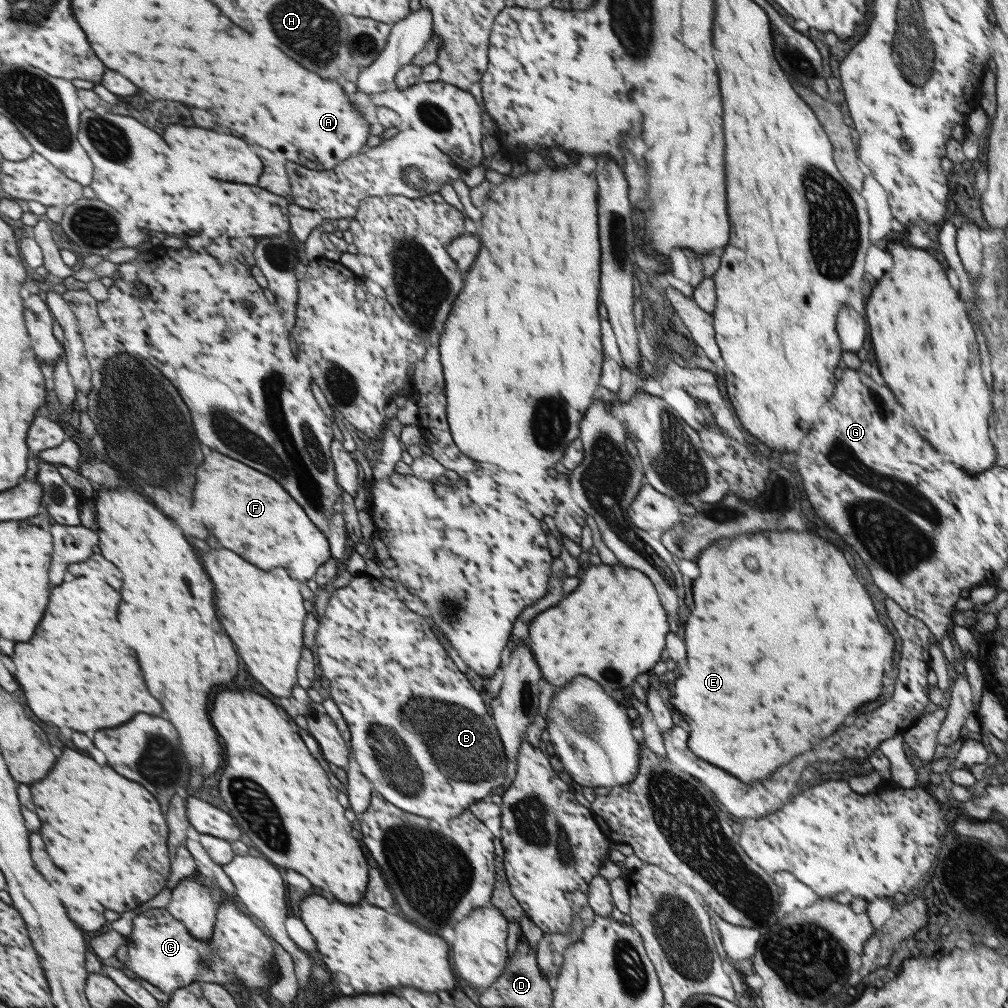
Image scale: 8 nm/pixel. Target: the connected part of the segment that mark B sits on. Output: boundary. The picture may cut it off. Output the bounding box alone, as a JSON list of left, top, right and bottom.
[315,574,507,826]

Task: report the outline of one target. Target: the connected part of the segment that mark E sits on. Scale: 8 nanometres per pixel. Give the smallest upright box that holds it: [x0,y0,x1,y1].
[669,532,894,782]

